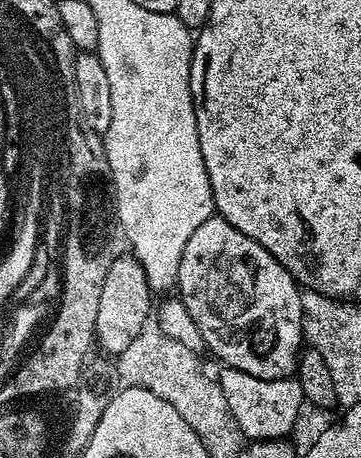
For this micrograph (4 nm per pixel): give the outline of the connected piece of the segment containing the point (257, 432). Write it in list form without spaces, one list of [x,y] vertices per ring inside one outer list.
[[[226,365],[218,369],[221,393],[225,393],[225,401],[229,401],[229,413],[233,413],[233,421],[237,421],[244,440],[287,439],[290,436],[295,422],[300,422],[299,410],[305,402],[298,378],[262,379]]]

